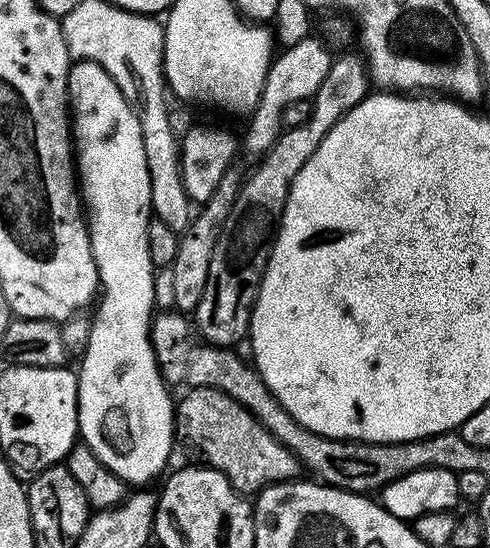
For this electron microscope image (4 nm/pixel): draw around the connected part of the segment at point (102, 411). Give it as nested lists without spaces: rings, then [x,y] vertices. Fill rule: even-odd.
[[[77,61],[68,74],[69,103],[72,111],[73,137],[78,153],[78,172],[80,175],[80,190],[82,200],[86,209],[86,216],[89,221],[89,236],[91,238],[92,253],[96,269],[100,275],[100,288],[102,289],[102,299],[99,301],[100,309],[92,320],[92,329],[88,345],[84,355],[79,357],[78,364],[78,436],[83,443],[106,466],[114,473],[118,479],[123,480],[128,486],[148,486],[148,483],[163,470],[168,464],[168,459],[172,456],[172,440],[174,444],[174,433],[177,431],[178,424],[174,419],[174,400],[168,397],[170,392],[169,385],[165,384],[163,376],[160,375],[160,367],[156,364],[156,355],[152,349],[152,322],[154,311],[152,307],[156,304],[156,280],[152,277],[154,265],[150,258],[150,246],[148,245],[148,226],[152,219],[152,187],[149,180],[149,167],[146,166],[145,146],[142,142],[141,124],[136,113],[125,100],[125,96],[118,89],[117,83],[100,66],[88,61]]]

